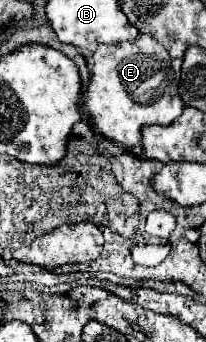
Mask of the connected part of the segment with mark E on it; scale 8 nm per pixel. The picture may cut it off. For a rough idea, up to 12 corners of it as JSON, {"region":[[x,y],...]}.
{"region":[[149,35],[97,47],[83,113],[131,149],[183,113],[173,59]]}

